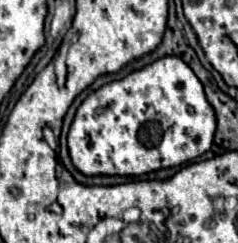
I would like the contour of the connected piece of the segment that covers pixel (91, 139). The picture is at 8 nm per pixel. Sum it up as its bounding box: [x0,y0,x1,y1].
[67,55,215,175]

